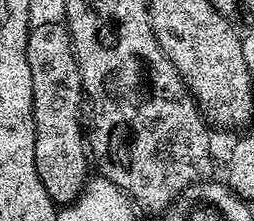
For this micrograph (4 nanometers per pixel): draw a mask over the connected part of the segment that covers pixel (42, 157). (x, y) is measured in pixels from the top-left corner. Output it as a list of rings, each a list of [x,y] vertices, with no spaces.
[[[41,20],[30,29],[27,64],[31,64],[31,92],[35,120],[35,168],[47,196],[54,204],[76,200],[91,178],[86,133],[83,131],[83,93],[79,65],[68,26],[57,20]]]

